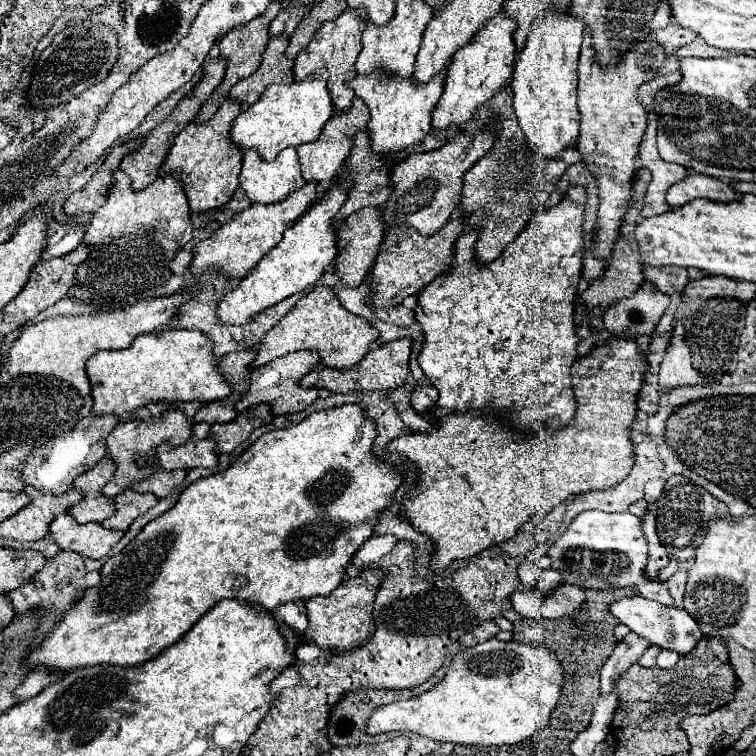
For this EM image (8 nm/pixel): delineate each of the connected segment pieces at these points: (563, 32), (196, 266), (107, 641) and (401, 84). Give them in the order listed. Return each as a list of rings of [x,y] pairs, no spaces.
[[[569,9],[565,13],[545,13],[535,19],[531,25],[529,37],[526,39],[525,49],[517,55],[513,65],[513,111],[517,123],[523,131],[525,141],[535,147],[539,153],[549,157],[559,157],[569,145],[577,143],[579,137],[579,111],[577,111],[577,59],[579,47],[583,37],[583,21],[571,17]]]
[[[307,181],[299,191],[291,193],[287,199],[279,203],[271,205],[253,203],[249,209],[239,211],[237,215],[233,215],[231,221],[221,225],[219,231],[215,231],[209,239],[195,245],[191,271],[195,275],[201,275],[203,269],[207,267],[219,267],[227,273],[227,277],[243,279],[253,269],[253,265],[259,263],[259,259],[267,255],[267,251],[271,251],[281,241],[283,231],[291,227],[315,203],[315,199],[317,199],[317,181]]]
[[[351,403],[351,405],[339,405],[331,409],[321,409],[305,417],[301,423],[291,425],[287,429],[271,431],[259,437],[227,471],[221,471],[211,477],[203,477],[195,483],[191,483],[179,497],[177,505],[171,507],[167,513],[159,515],[151,523],[143,527],[143,531],[115,557],[107,559],[107,563],[101,569],[103,581],[87,589],[85,595],[77,601],[77,605],[63,617],[63,621],[47,635],[47,639],[41,643],[39,651],[33,651],[29,655],[29,661],[33,667],[37,665],[47,665],[55,671],[73,671],[77,667],[89,667],[89,665],[141,665],[149,661],[151,657],[157,657],[165,647],[177,643],[195,623],[199,617],[203,617],[217,601],[221,599],[245,599],[261,605],[263,609],[271,611],[281,603],[287,601],[299,601],[299,599],[309,599],[315,595],[327,595],[339,587],[343,581],[345,569],[357,549],[373,535],[373,527],[379,523],[379,513],[387,509],[393,501],[395,491],[403,483],[403,469],[401,467],[391,467],[379,461],[373,453],[373,441],[377,437],[377,425],[371,417],[365,415],[365,407],[361,403]]]
[[[375,69],[375,73],[357,75],[349,87],[355,91],[357,97],[365,101],[371,113],[369,131],[371,131],[371,149],[375,153],[387,155],[387,153],[399,153],[413,143],[419,143],[431,129],[431,113],[441,99],[443,85],[445,85],[447,73],[437,73],[431,77],[427,85],[415,85],[411,77],[395,77],[383,69]]]

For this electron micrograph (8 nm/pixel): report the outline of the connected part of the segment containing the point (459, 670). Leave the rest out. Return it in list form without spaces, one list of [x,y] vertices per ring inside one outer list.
[[[489,639],[471,649],[463,649],[453,657],[445,679],[431,691],[405,701],[395,701],[391,705],[379,707],[367,725],[369,735],[389,733],[389,731],[411,731],[425,735],[433,741],[449,741],[459,745],[515,745],[529,739],[533,733],[543,729],[551,713],[555,711],[561,689],[563,689],[563,667],[557,661],[557,653],[541,645],[529,645],[519,641],[499,641]]]

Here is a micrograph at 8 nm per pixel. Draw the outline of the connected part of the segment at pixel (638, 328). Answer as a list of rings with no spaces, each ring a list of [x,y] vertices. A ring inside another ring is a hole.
[[[643,283],[631,297],[619,299],[603,313],[605,329],[615,337],[651,335],[669,307],[669,297],[651,283]]]

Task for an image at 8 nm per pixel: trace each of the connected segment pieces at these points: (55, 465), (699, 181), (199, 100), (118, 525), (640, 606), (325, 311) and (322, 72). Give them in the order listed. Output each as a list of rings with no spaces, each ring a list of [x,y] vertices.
[[[103,415],[103,417],[85,417],[75,425],[75,429],[69,429],[63,433],[63,437],[55,437],[49,443],[33,449],[25,461],[23,479],[27,485],[35,485],[41,493],[65,493],[73,487],[75,477],[91,469],[97,461],[101,461],[107,455],[105,439],[119,423],[119,417],[115,415]]]
[[[691,173],[685,181],[673,185],[667,191],[667,203],[673,209],[693,199],[711,199],[717,203],[731,203],[731,201],[737,201],[739,195],[731,189],[729,183],[723,183],[707,175],[697,175],[697,173]]]
[[[223,57],[209,59],[209,61],[205,63],[203,73],[205,73],[205,75],[203,75],[203,79],[199,81],[199,85],[197,85],[187,97],[183,97],[183,99],[179,101],[179,105],[171,111],[171,115],[169,115],[165,121],[161,121],[161,123],[145,137],[143,147],[139,147],[135,153],[129,153],[129,155],[123,159],[121,169],[131,177],[131,187],[133,187],[133,189],[139,191],[139,189],[151,185],[151,183],[159,177],[159,169],[161,169],[161,165],[163,165],[163,161],[165,161],[165,157],[167,157],[167,153],[169,153],[169,149],[171,149],[171,145],[173,145],[173,139],[177,137],[177,133],[181,133],[181,129],[183,129],[187,123],[191,123],[191,121],[197,117],[197,113],[199,113],[201,105],[205,103],[205,99],[209,99],[209,95],[215,91],[215,87],[223,81],[223,75],[225,75],[225,59],[223,59]]]
[[[127,489],[125,493],[115,497],[117,503],[117,511],[115,515],[111,515],[109,519],[103,521],[105,529],[119,529],[119,531],[127,531],[129,525],[141,517],[143,513],[147,513],[159,499],[151,493],[135,493],[131,489]]]
[[[627,597],[627,599],[617,599],[611,603],[611,613],[619,619],[619,623],[627,625],[631,631],[647,637],[651,643],[659,645],[661,649],[671,649],[677,651],[681,657],[689,655],[697,641],[703,637],[699,633],[699,625],[695,625],[695,619],[687,613],[685,609],[677,607],[667,607],[643,597]]]
[[[315,287],[303,295],[295,307],[261,339],[261,349],[251,363],[253,369],[271,363],[273,359],[291,351],[311,349],[321,355],[321,363],[333,369],[347,369],[357,365],[369,351],[369,345],[379,337],[379,331],[359,315],[347,311],[331,287]]]
[[[319,69],[305,81],[269,85],[263,97],[235,119],[231,139],[243,149],[255,147],[265,161],[273,161],[285,147],[299,147],[315,141],[331,115],[333,101],[327,89],[327,69]]]

